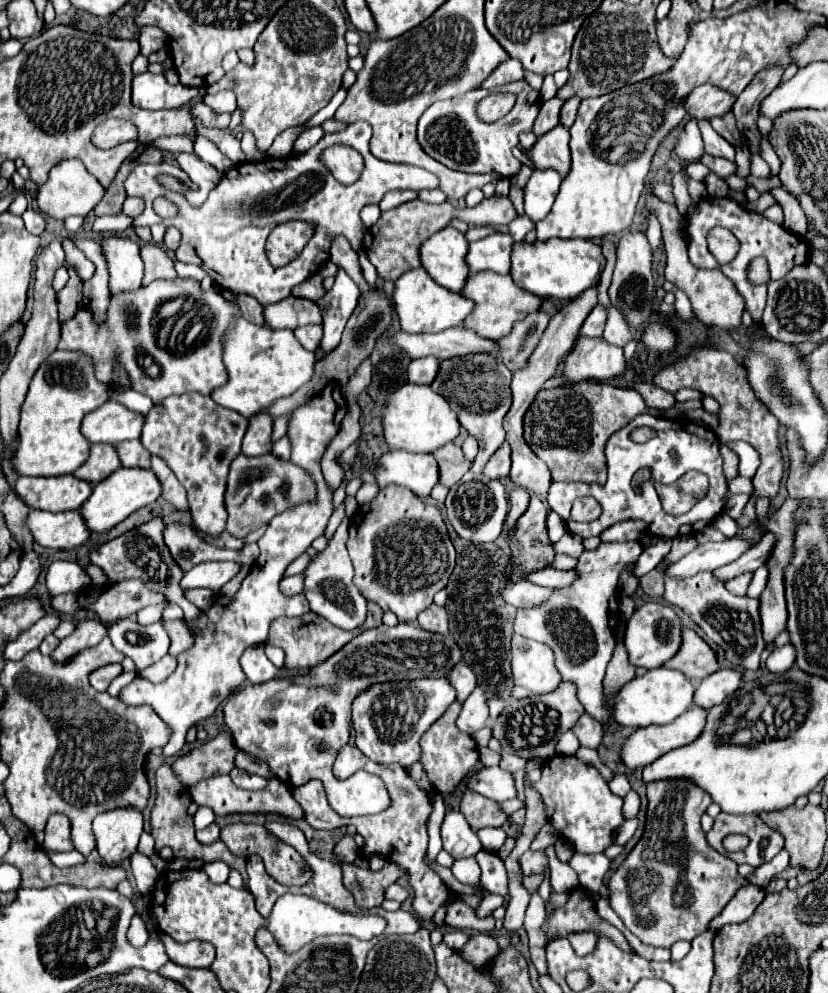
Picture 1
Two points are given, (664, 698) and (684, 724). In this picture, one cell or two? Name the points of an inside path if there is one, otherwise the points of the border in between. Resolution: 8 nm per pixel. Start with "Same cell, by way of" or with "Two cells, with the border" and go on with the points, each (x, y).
Two cells, with the border (631, 731), (643, 727), (666, 725), (677, 719), (679, 715), (685, 714), (685, 711), (688, 711), (692, 705)

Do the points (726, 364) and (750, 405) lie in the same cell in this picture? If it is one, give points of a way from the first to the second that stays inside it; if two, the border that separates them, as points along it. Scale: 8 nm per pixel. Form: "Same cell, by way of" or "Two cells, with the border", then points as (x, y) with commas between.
Same cell, by way of (742, 383)

